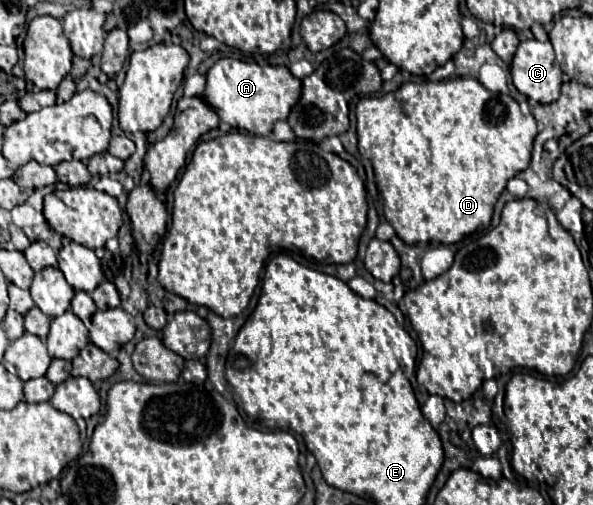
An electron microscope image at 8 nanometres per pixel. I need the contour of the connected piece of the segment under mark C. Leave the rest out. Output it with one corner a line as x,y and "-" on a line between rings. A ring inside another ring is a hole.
520,42
510,72
518,92
534,102
550,104
561,94
562,70
550,42

